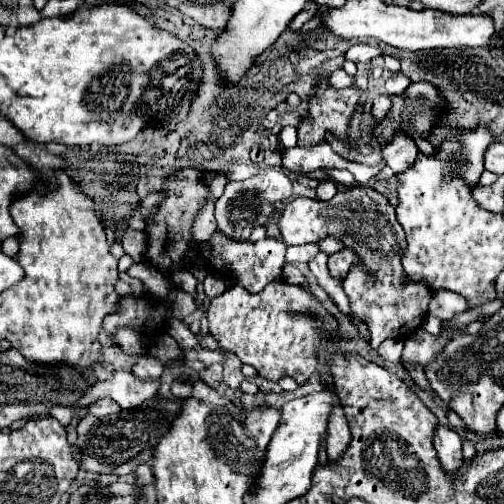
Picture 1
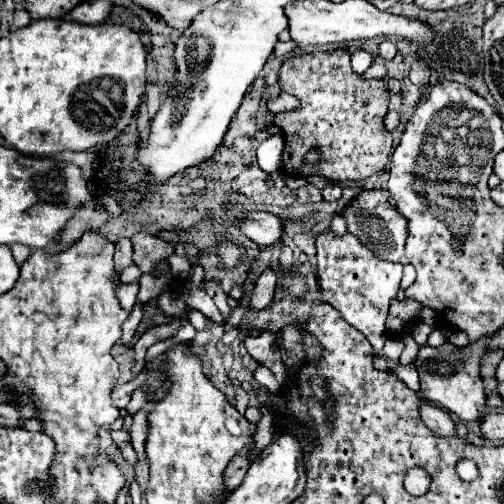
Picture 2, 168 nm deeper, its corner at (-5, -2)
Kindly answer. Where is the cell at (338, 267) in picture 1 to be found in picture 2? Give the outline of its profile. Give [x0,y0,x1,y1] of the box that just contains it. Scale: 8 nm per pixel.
[317,229,403,353]

